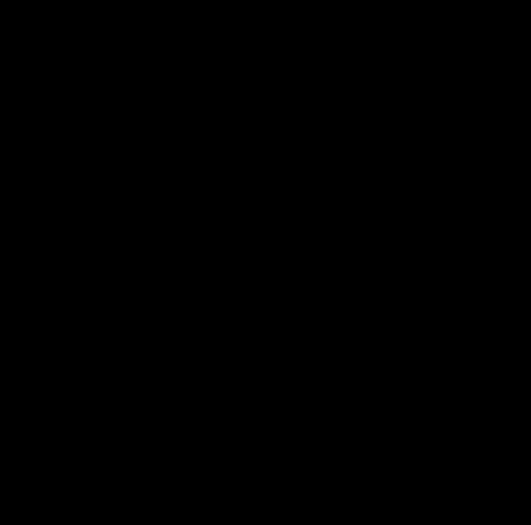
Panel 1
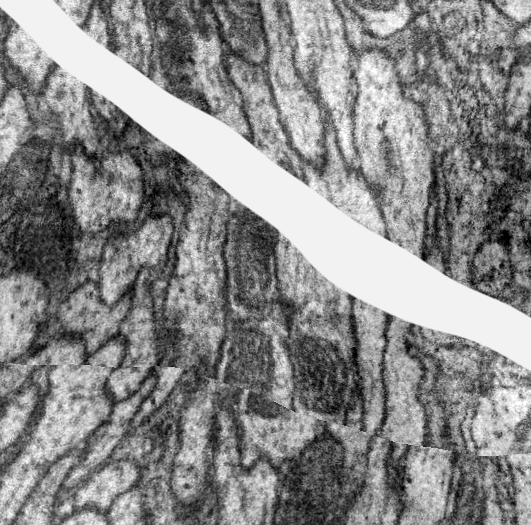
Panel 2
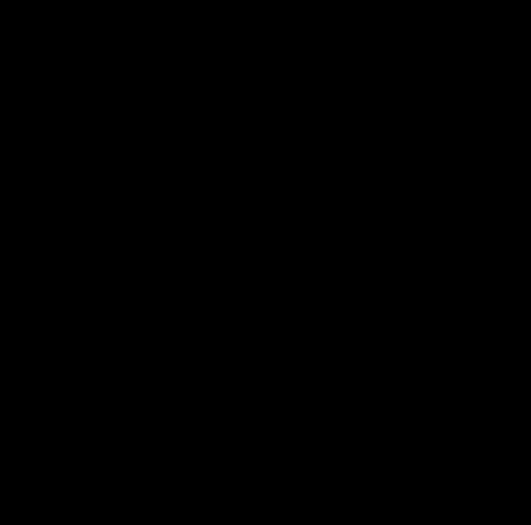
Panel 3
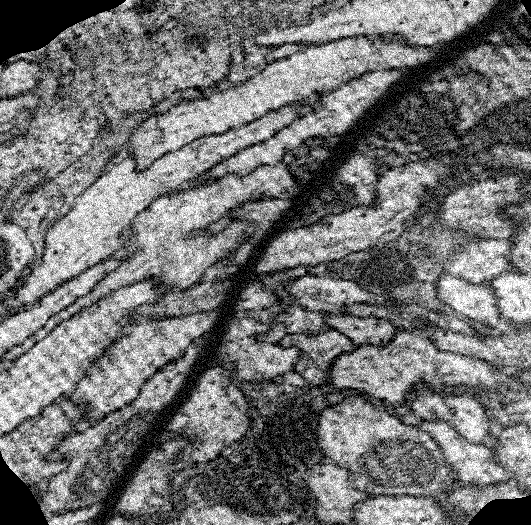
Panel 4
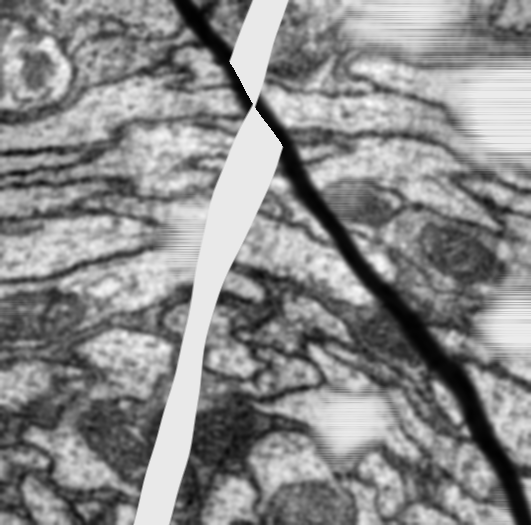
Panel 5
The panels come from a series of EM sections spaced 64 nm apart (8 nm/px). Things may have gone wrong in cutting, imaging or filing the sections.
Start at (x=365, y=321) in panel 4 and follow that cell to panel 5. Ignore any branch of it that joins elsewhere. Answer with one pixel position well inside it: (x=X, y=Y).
(x=346, y=377)

